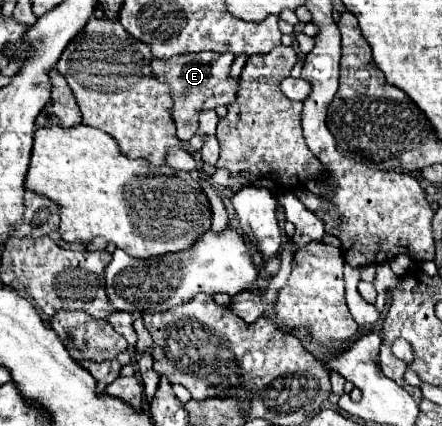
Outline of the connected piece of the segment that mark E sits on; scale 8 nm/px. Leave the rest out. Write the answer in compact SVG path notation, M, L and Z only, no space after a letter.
M189 53L189 55L173 55L171 59L153 59L151 69L157 81L169 85L169 93L173 99L171 117L177 125L177 137L181 141L189 141L199 129L199 111L215 109L219 105L231 105L235 97L235 83L229 81L229 69L233 63L233 55L217 55L217 53Z

